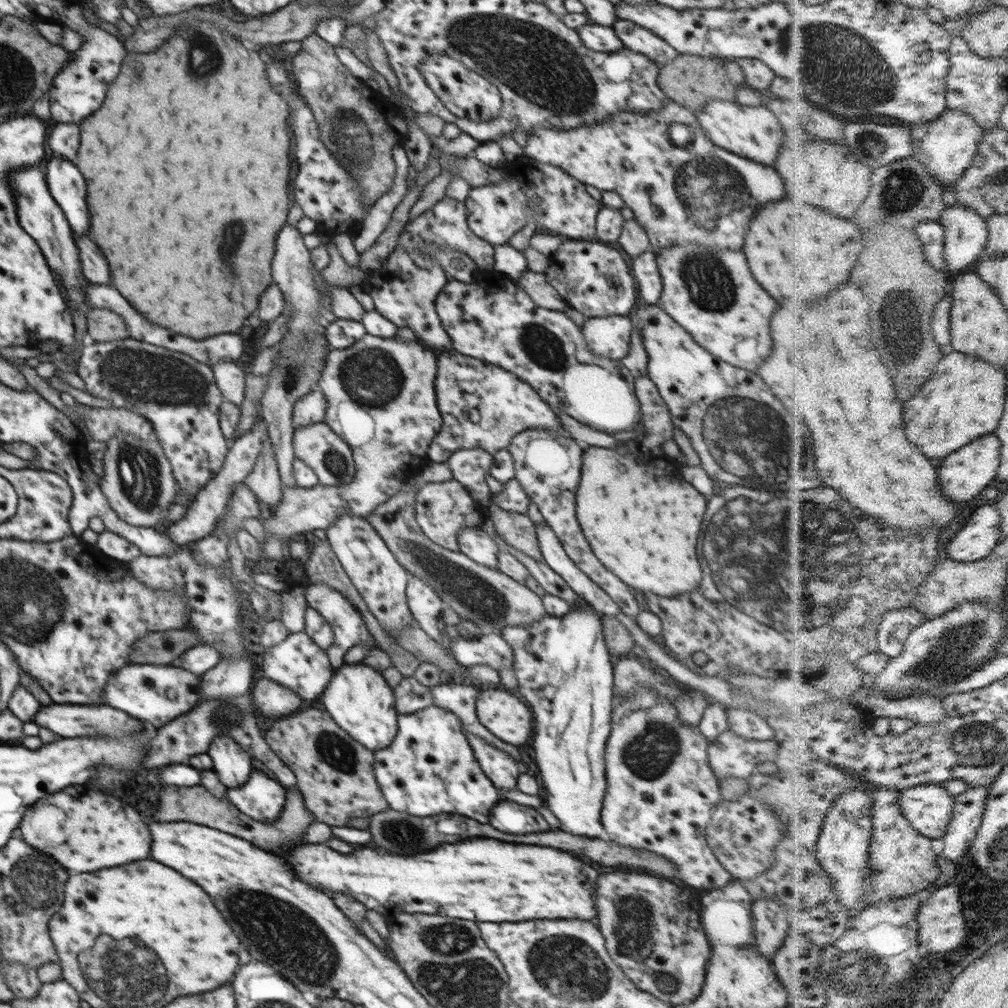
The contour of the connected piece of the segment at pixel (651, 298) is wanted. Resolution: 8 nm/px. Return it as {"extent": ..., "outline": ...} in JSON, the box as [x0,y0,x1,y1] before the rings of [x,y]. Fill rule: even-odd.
{"extent":[632,250,662,304],"outline":[[[652,250],[643,252],[640,256],[633,257],[632,276],[638,284],[638,294],[642,303],[657,304],[662,293],[662,279]]]}

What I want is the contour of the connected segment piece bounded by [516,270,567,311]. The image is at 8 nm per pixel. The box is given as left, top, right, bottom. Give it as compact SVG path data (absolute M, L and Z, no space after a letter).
M527 270L519 276L516 283L538 306L555 311L566 308L567 302L546 283L542 273Z

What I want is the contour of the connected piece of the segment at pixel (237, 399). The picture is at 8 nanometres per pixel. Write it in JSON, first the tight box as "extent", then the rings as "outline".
{"extent":[211,361,246,407],"outline":[[[220,361],[211,366],[217,387],[224,400],[240,407],[246,388],[245,372],[234,361]]]}

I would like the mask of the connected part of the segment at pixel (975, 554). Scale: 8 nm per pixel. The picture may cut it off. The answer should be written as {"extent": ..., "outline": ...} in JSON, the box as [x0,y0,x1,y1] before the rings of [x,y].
{"extent":[948,504,1003,562],"outline":[[[996,504],[980,507],[948,543],[949,558],[976,562],[989,558],[1003,541],[1002,514]]]}

